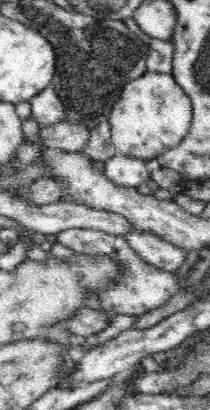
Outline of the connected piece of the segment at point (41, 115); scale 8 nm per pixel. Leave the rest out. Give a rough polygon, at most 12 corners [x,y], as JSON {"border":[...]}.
{"border":[[52,85],[30,99],[32,117],[42,126],[65,119]]}

